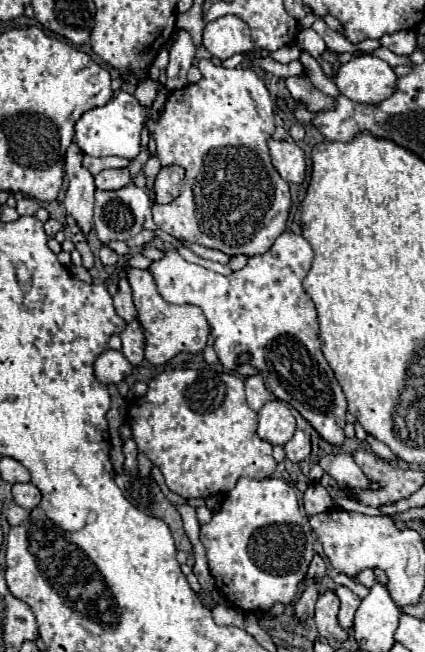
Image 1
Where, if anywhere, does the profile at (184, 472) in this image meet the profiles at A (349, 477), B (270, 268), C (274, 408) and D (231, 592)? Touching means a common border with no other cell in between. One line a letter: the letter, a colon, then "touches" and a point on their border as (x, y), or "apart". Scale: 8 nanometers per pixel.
A: apart
B: touches (236, 373)
C: touches (257, 433)
D: touches (247, 478)

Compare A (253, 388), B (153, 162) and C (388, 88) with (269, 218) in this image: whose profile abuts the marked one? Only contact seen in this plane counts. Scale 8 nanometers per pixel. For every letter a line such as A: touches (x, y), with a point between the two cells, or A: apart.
A: apart
B: touches (159, 159)
C: apart

